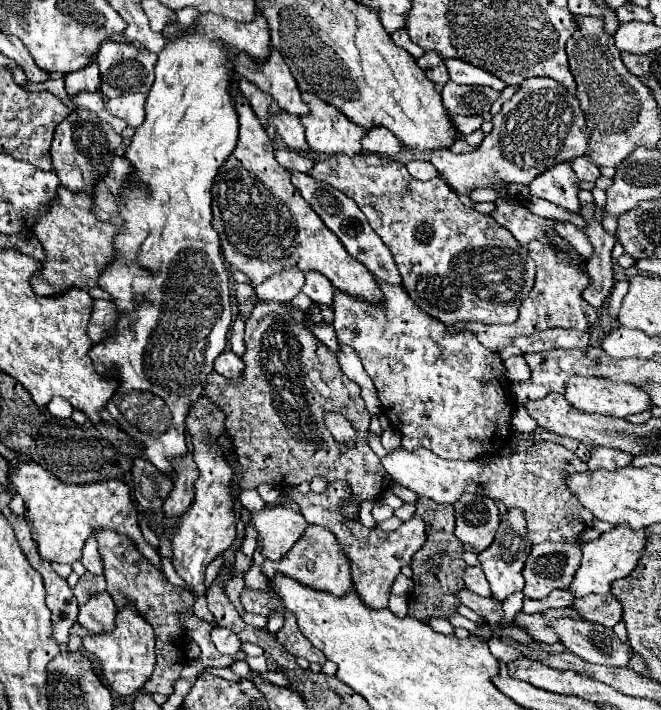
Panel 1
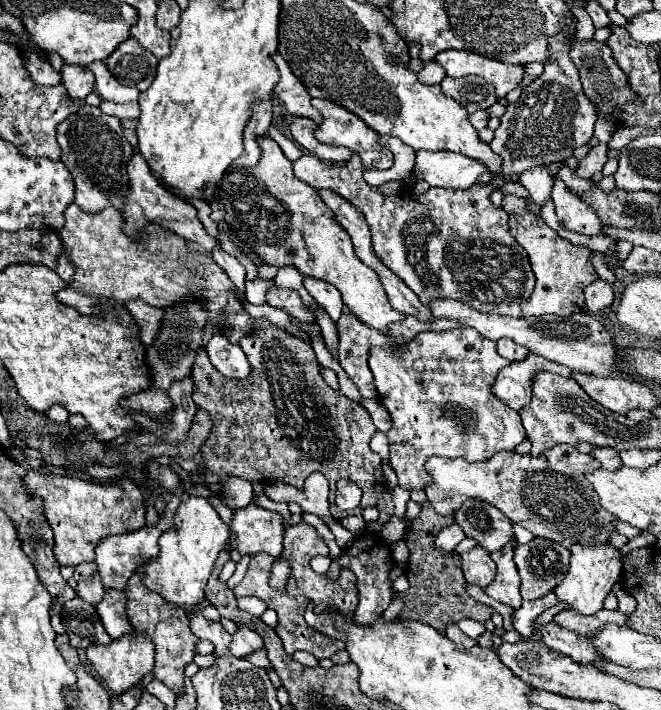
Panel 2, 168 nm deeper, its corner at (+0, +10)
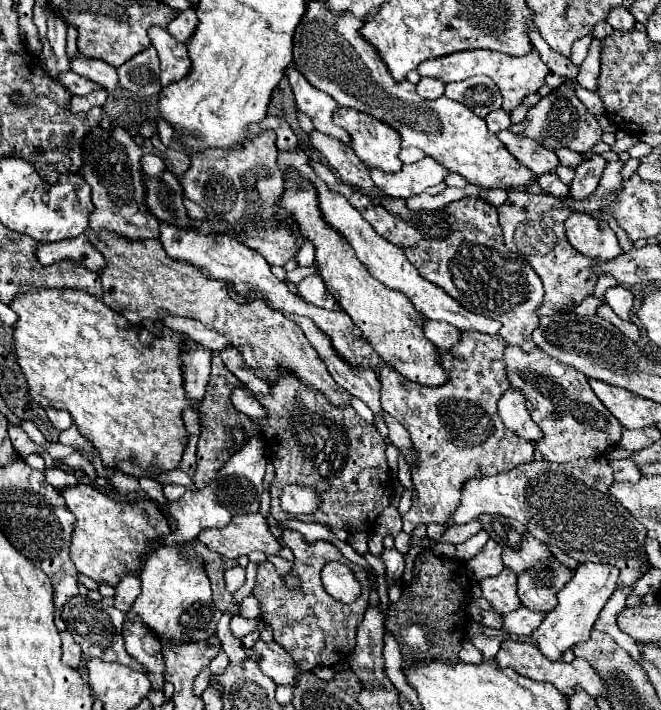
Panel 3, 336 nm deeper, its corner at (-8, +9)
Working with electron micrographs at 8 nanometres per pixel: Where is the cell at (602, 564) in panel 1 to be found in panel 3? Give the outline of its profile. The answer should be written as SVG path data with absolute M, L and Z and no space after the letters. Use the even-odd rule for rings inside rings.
M600 563L578 565L572 581L564 589L560 589L558 605L546 615L544 623L532 633L532 637L536 639L536 647L548 659L560 659L560 655L566 649L588 639L588 635L598 619L598 613L602 611L602 607L606 605L610 595L616 591L618 575L620 575L620 569L616 569L612 565L600 565Z

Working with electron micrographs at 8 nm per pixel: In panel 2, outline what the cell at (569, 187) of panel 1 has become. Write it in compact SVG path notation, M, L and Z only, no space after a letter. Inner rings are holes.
M560 180L554 182L552 200L556 204L556 216L564 230L584 234L584 236L604 234L604 226L596 218L596 214L592 214L592 210L588 210L588 206L584 206L584 202L580 202L580 198L576 198L564 186L564 182L560 182Z

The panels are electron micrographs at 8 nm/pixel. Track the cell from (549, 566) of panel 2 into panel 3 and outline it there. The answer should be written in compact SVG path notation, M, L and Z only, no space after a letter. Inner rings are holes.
M552 557L548 563L536 563L518 575L518 597L522 605L534 611L552 611L556 607L556 593L572 579L576 571L560 559Z

